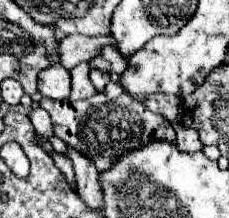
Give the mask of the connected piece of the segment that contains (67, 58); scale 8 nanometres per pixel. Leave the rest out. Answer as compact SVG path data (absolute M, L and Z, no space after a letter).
M69 35L59 41L59 57L65 69L73 69L77 63L91 61L93 57L101 55L105 45L115 45L115 39L109 35L99 37L85 37L85 35Z

